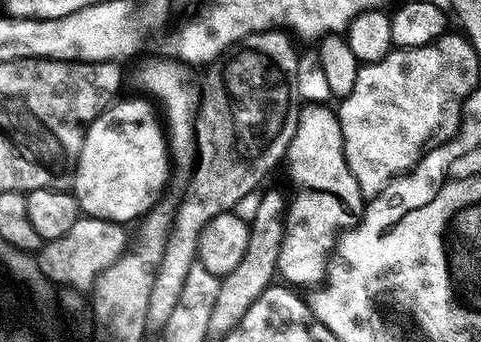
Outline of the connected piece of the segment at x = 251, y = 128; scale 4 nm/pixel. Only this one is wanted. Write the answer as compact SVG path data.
M283 30L258 32L238 40L222 57L224 88L231 100L235 127L234 153L246 166L255 160L256 148L275 148L275 152L271 152L271 164L278 169L293 142L301 107L297 94L297 62L300 53L295 52L294 42Z

